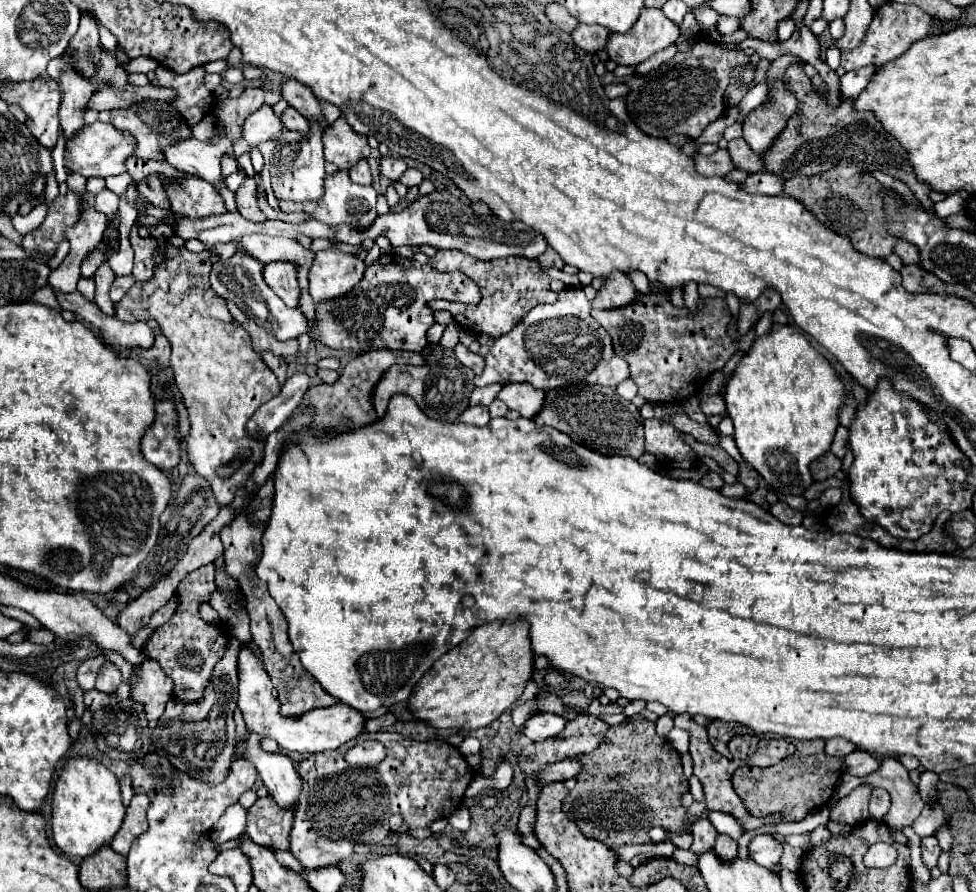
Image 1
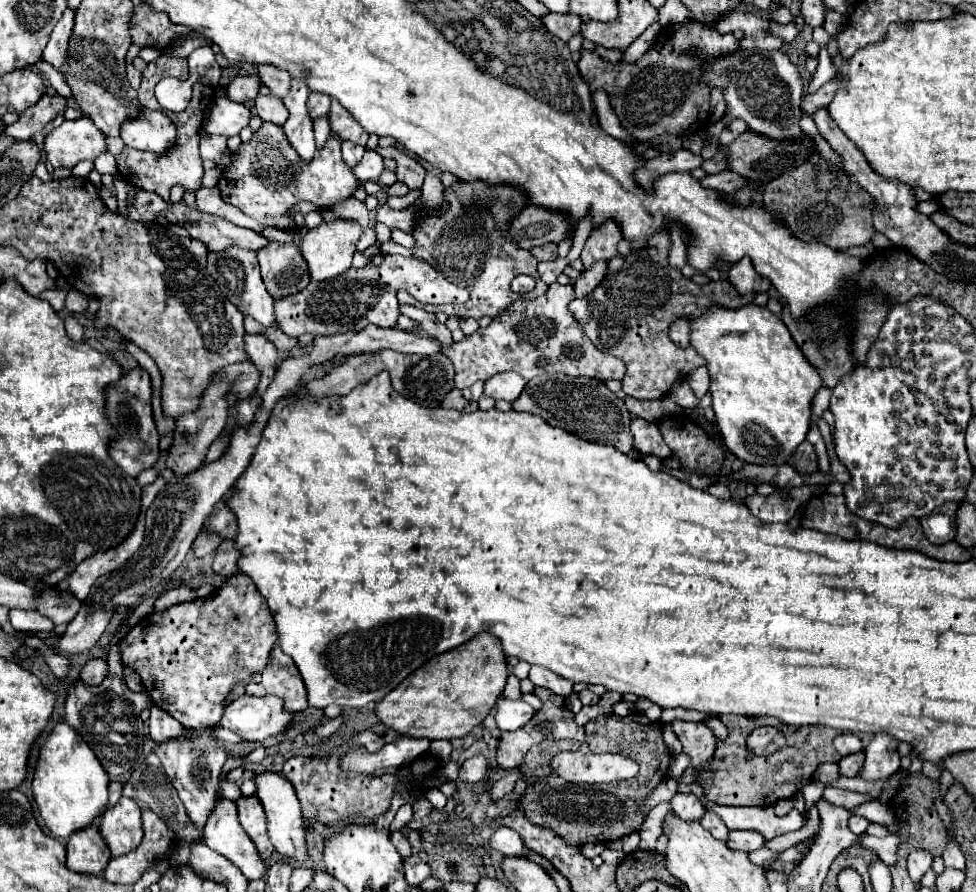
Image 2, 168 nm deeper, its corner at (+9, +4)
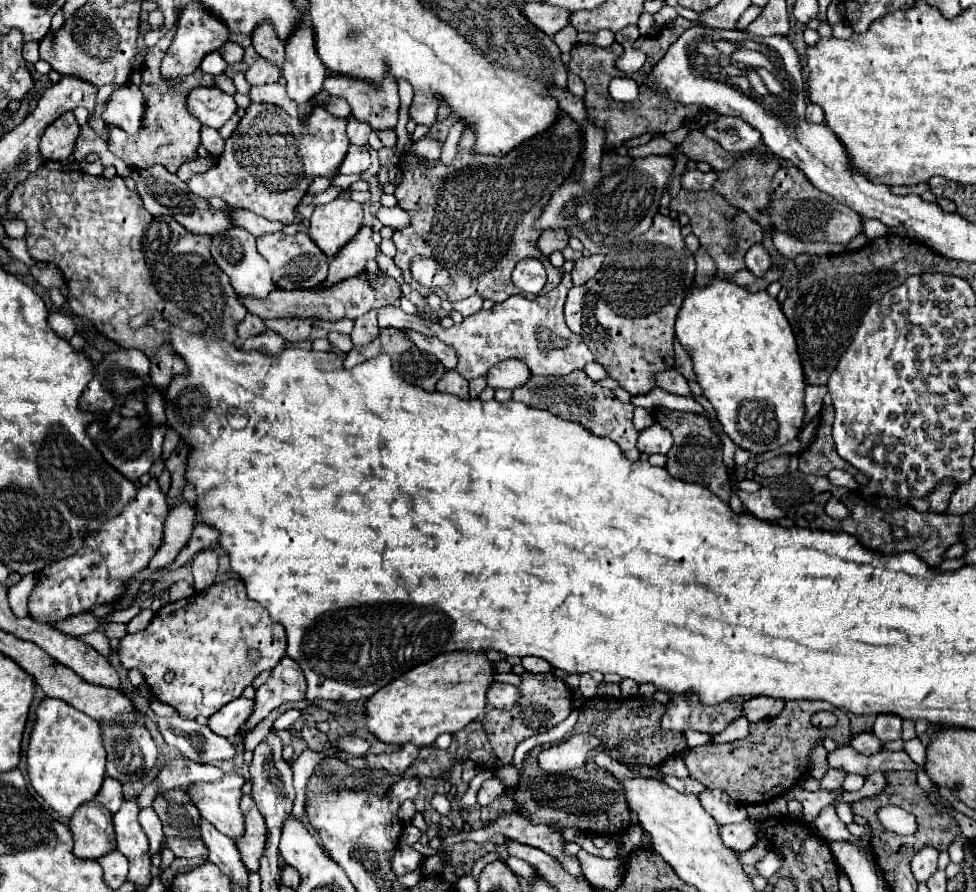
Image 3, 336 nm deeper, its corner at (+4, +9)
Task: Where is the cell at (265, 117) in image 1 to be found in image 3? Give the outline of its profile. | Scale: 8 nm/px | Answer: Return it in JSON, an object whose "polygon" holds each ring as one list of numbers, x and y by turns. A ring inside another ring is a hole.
{"polygon":[[217,86,195,88,187,96,187,110,205,126,221,128,237,110,233,96,225,94]]}

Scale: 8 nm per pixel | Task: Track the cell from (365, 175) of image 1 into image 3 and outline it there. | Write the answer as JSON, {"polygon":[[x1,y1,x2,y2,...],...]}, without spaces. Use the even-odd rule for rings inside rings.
{"polygon":[[351,114,347,116,347,136,349,136,351,144,365,146,369,134,371,134,371,126,367,126,367,122,355,122,355,118,351,118]]}

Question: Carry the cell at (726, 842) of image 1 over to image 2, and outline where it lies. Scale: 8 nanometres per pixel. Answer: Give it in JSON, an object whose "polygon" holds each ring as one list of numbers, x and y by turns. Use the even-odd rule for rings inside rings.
{"polygon":[[706,811,706,813,704,813,704,817,702,817,702,821,700,821,700,825,702,825,706,831,710,831,710,833,712,833,716,839,726,841,728,829,726,829,726,825,722,823,722,819,720,819,718,815,714,815,714,813]]}

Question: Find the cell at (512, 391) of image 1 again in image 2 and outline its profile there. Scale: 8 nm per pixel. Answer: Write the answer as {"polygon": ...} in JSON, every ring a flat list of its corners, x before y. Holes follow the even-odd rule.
{"polygon":[[508,371,508,373,500,373,494,375,494,379,486,381,484,387,484,395,492,397,492,399,504,399,508,403,514,403,514,399,518,399,518,395,524,391,526,381,522,379,522,375]]}

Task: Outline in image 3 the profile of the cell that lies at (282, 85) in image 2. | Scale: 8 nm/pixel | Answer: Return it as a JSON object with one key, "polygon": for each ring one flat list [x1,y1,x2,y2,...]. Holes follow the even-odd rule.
{"polygon":[[261,22,255,28,255,34,251,34,251,46,255,48,255,52,259,56,267,58,277,68,283,66,283,60,285,60,285,44,275,34,275,28,271,26,271,22]]}

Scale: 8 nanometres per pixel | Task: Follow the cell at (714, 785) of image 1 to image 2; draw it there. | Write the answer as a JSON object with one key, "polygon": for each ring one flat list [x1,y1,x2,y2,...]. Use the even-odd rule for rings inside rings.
{"polygon":[[676,719,670,725,678,735,684,753,690,757,690,765,682,773,680,781,686,785,698,783,698,775,702,773,700,767,704,767,706,763,710,763,710,759,714,759,714,747,718,739,704,723,690,723,690,721]]}

